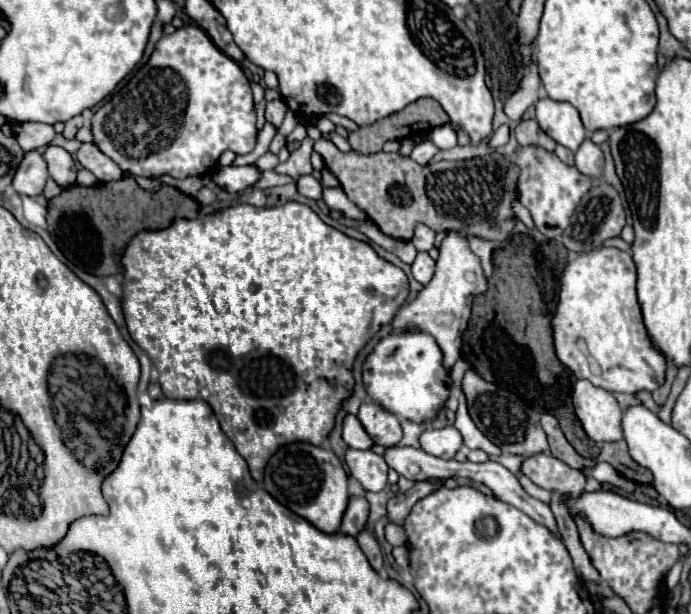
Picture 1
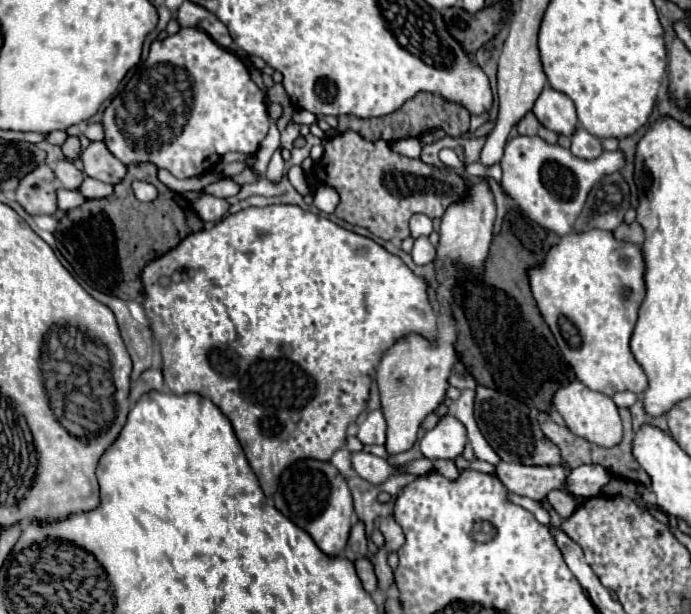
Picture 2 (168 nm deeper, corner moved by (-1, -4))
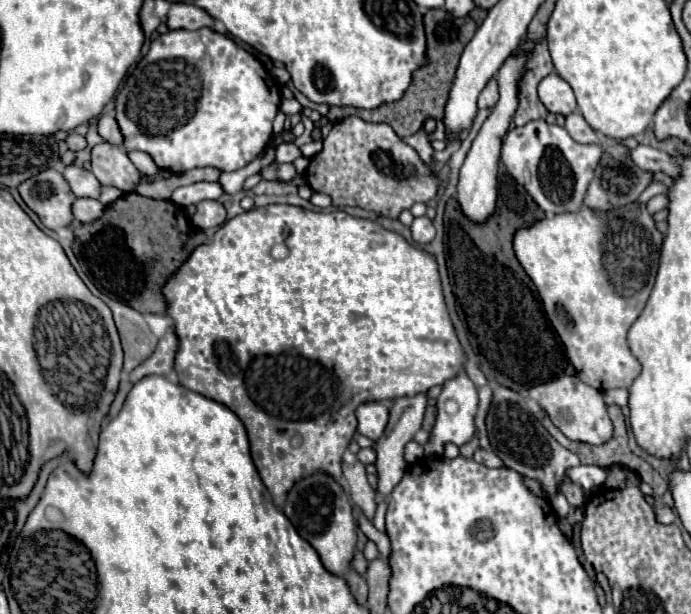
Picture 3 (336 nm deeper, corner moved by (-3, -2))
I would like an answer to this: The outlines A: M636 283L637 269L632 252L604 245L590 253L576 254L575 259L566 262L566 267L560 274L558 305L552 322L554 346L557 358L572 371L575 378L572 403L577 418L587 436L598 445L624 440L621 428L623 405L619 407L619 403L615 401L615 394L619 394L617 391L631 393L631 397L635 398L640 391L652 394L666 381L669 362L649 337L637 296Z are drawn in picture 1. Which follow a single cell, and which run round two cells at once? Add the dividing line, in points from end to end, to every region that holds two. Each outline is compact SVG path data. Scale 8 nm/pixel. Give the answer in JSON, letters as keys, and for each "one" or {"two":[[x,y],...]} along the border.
{"A":{"two":[[575,380],[583,377],[597,386],[615,393]]}}

